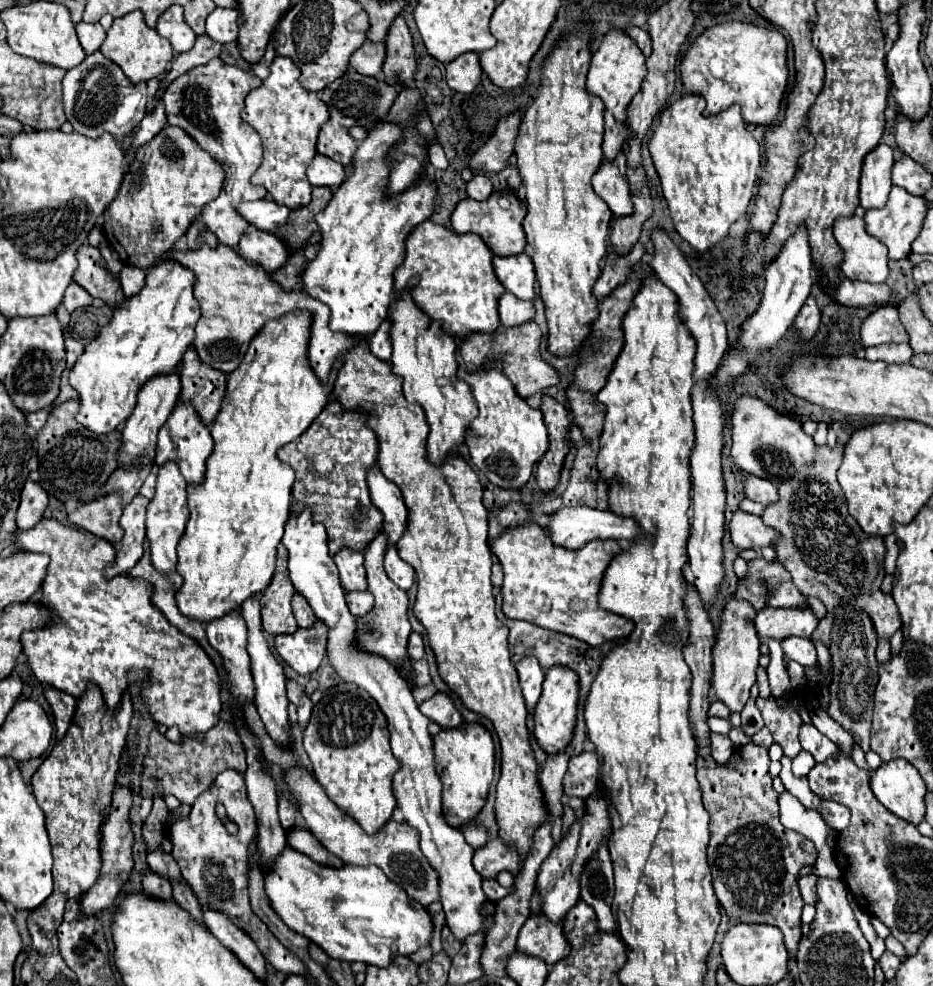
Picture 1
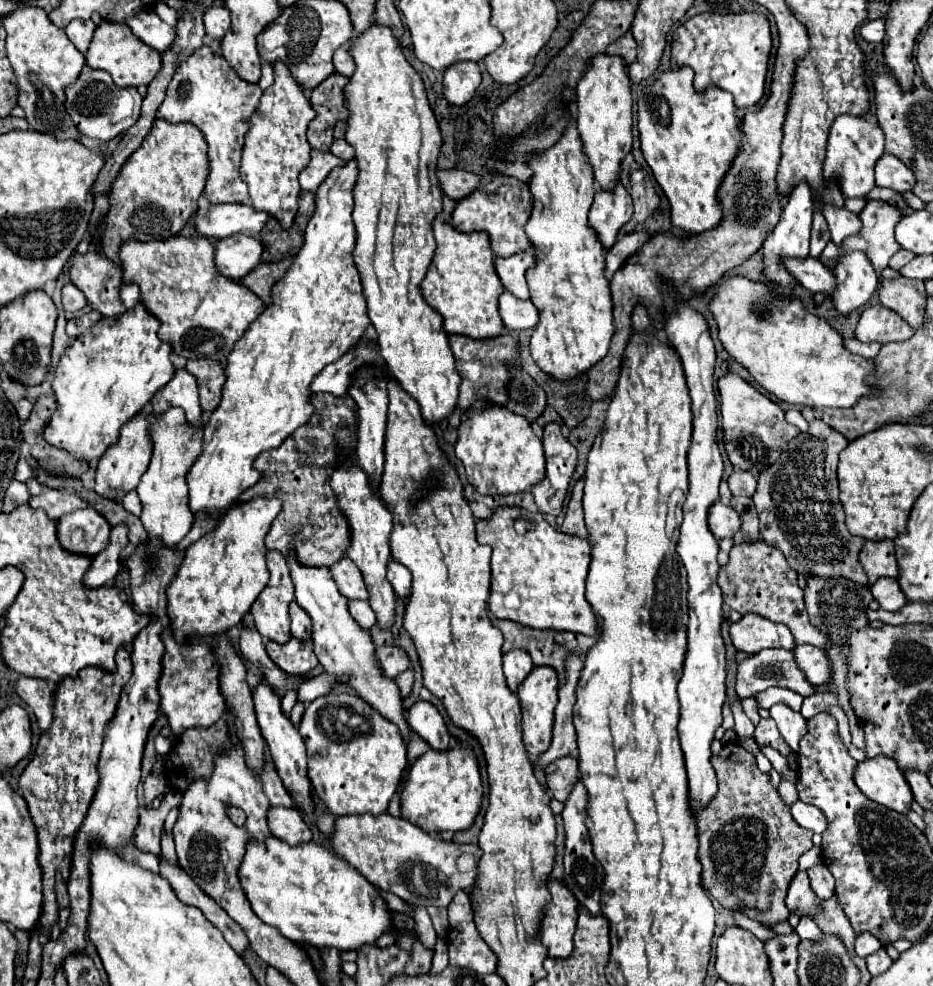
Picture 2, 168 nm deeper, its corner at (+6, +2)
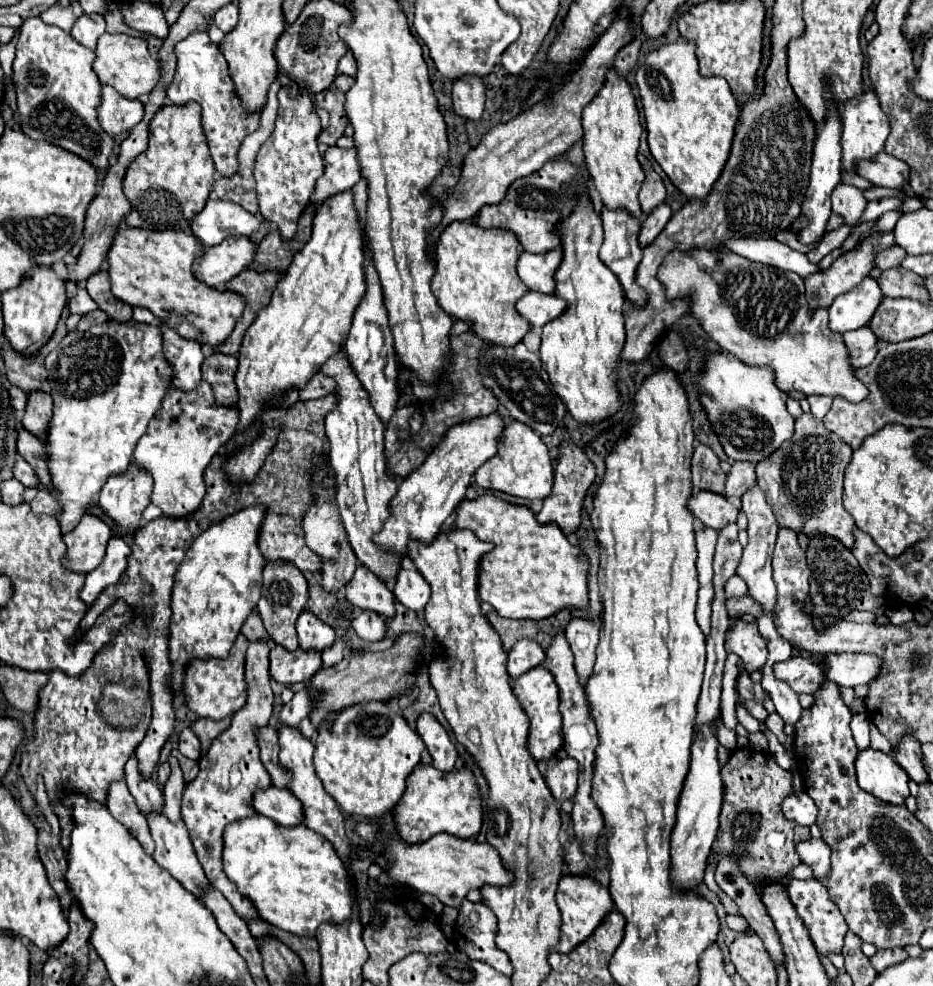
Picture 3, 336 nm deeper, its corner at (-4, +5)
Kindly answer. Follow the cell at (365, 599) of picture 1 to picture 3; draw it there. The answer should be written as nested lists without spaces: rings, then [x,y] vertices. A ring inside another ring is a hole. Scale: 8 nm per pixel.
[[[364,609],[364,611],[356,613],[356,617],[352,621],[352,629],[364,641],[380,641],[380,639],[384,639],[386,625],[384,625],[384,617],[382,615],[378,615],[376,611]]]

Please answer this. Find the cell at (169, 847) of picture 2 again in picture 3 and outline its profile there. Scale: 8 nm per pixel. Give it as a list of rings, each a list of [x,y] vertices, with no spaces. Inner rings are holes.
[[[174,756],[168,759],[171,773],[168,783],[164,785],[164,815],[170,821],[178,821],[180,819],[180,809],[182,809],[182,793],[184,793],[184,785],[182,785],[182,769],[180,763]]]

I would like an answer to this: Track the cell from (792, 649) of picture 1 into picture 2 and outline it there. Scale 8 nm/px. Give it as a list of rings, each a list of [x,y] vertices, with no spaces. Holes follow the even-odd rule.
[[[802,644],[794,648],[794,656],[798,666],[814,686],[824,686],[832,682],[832,664],[824,650],[810,644]]]

